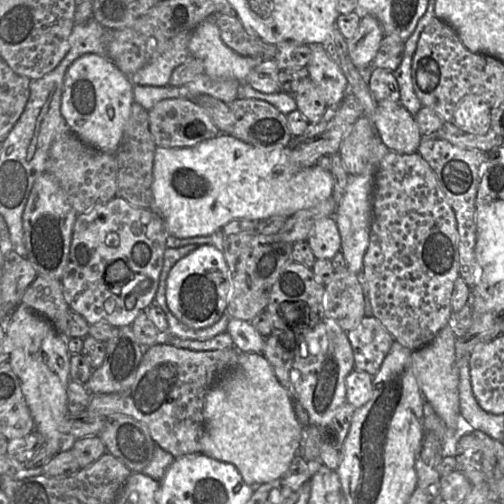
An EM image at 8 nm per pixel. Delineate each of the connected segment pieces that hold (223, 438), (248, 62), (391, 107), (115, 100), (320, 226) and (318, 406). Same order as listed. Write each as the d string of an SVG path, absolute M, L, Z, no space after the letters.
M242 352L238 366L226 379L221 379L206 394L203 408L204 431L200 452L236 467L243 481L257 488L280 479L302 448L303 428L294 410L294 402L276 378L269 362L261 353Z
M213 16L191 32L188 48L192 57L203 62L204 74L213 79L235 78L242 84L250 71L262 63L262 59L241 56L227 47Z
M379 101L371 121L378 137L390 151L417 152L422 140L421 131L414 116L400 102Z
M87 53L77 58L67 69L61 97L61 114L70 130L85 143L115 154L133 100L133 83L105 55Z
M335 217L319 219L307 239L316 259L331 260L341 251L341 236Z
M324 318L296 341L289 378L295 390L296 401L307 413L309 425L318 427L327 423L333 417L334 411L347 401L345 381L353 369L353 350L347 332L332 319Z

